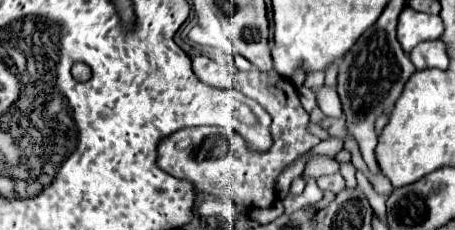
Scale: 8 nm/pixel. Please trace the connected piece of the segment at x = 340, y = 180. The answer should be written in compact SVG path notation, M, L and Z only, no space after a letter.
M339 172L334 175L320 177L316 182L323 192L329 190L337 194L345 188L345 180Z

